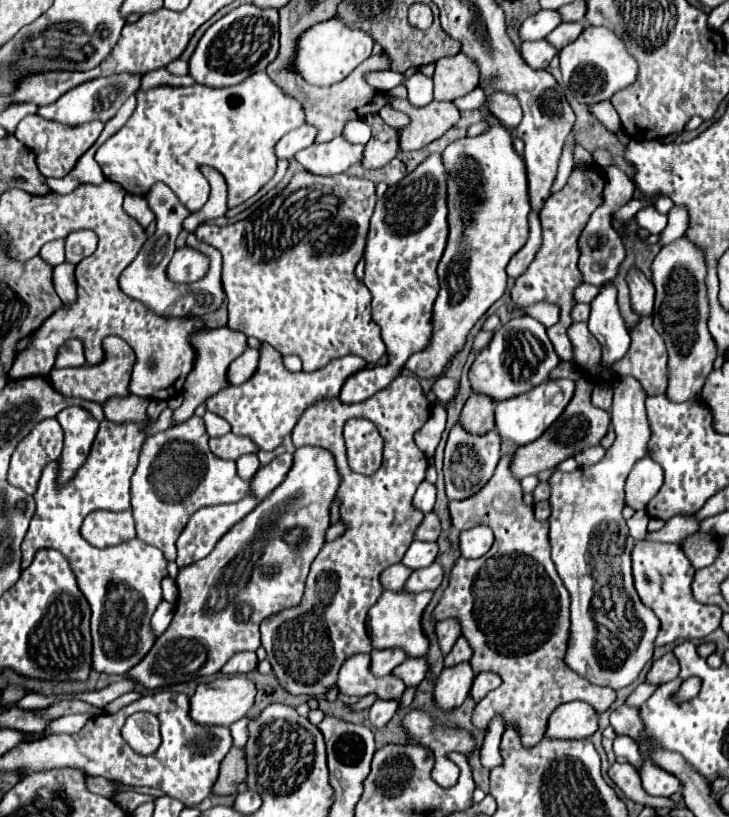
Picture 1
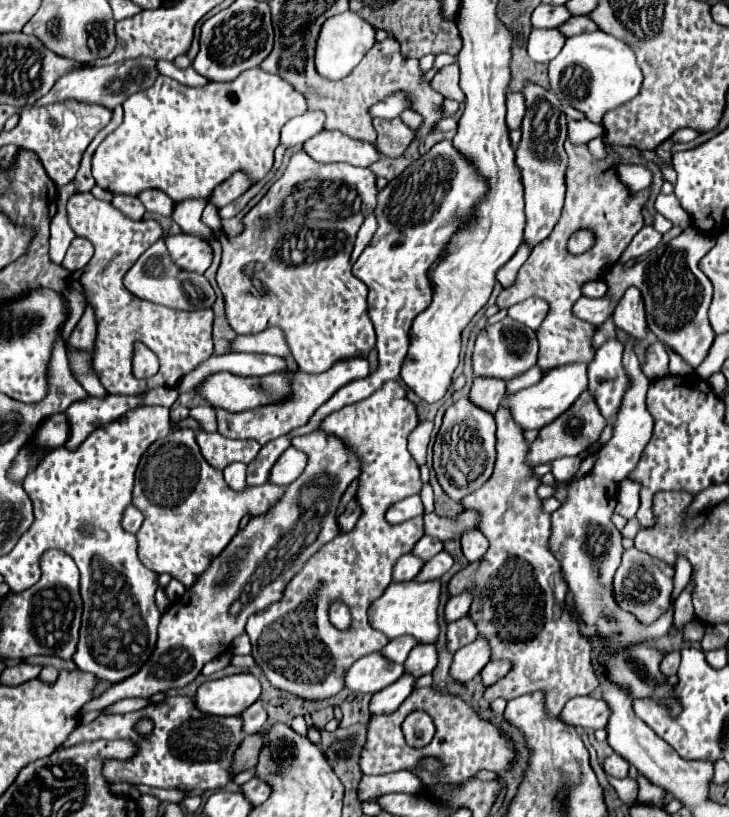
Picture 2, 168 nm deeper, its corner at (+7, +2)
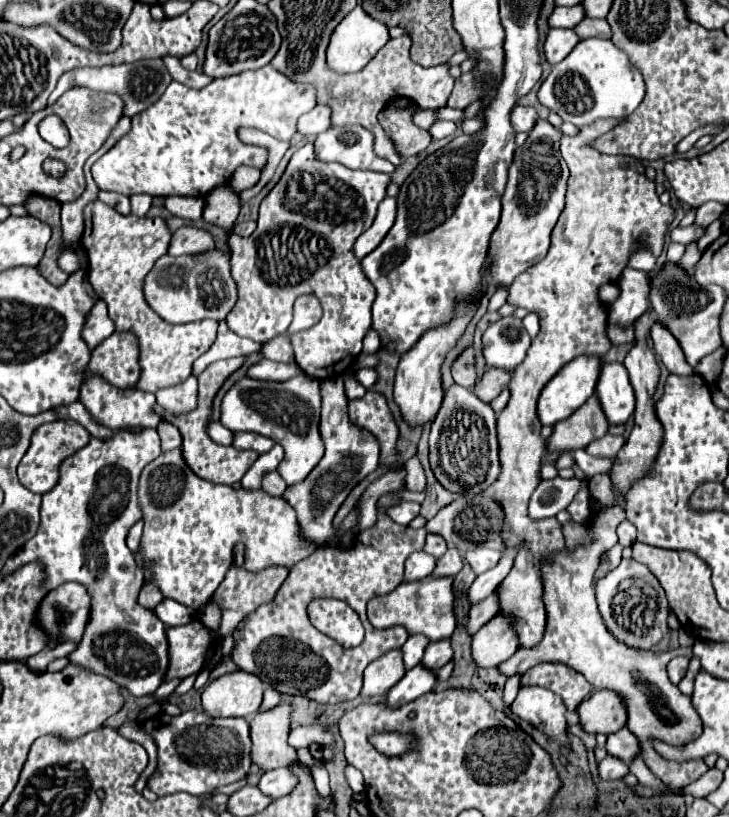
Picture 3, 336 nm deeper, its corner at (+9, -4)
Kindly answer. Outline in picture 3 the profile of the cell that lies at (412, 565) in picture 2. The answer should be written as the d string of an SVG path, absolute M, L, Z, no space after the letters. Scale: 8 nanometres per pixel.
M417 551L413 555L409 555L407 563L405 563L405 581L419 581L425 579L433 573L437 559L425 551Z

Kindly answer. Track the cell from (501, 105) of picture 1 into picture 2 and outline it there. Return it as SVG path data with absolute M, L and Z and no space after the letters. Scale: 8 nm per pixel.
M507 93L507 127L519 129L521 119L525 115L525 101L521 93Z

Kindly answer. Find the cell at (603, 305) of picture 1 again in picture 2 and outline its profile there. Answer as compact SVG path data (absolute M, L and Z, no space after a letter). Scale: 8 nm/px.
M615 337L605 341L589 363L589 393L607 421L617 413L621 397L627 391L627 375L621 367L623 343Z

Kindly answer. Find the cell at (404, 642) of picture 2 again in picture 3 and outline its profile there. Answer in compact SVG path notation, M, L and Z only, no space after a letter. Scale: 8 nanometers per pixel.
M411 635L405 641L405 645L401 649L403 649L403 659L405 659L407 669L413 669L415 665L421 663L427 645L429 645L429 639L425 635Z

